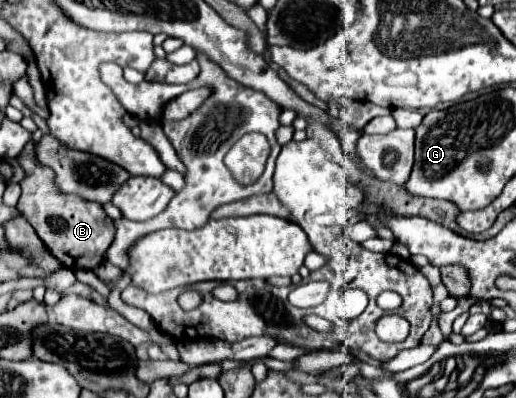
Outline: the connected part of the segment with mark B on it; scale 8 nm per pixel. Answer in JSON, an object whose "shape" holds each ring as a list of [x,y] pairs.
{"shape":[[[28,142],[18,156],[19,165],[25,171],[25,178],[19,182],[21,186],[21,198],[17,202],[17,208],[23,212],[23,216],[29,220],[29,224],[35,228],[43,244],[49,248],[49,252],[65,266],[69,268],[69,256],[73,270],[91,270],[99,262],[103,262],[103,254],[107,246],[111,244],[115,226],[113,220],[105,214],[103,206],[97,202],[89,202],[79,198],[77,194],[65,194],[55,184],[55,172],[49,167],[41,165],[35,156],[34,149],[30,149]]]}

